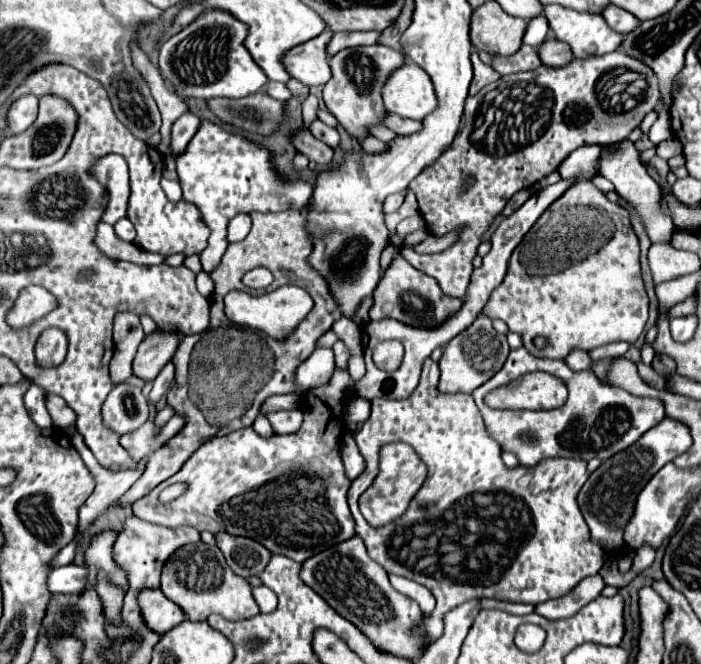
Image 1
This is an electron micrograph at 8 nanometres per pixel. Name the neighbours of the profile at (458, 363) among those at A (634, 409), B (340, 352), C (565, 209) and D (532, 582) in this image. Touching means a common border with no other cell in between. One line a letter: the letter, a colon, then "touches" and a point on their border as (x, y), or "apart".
A: touches (494, 373)
B: apart
C: touches (487, 315)
D: touches (447, 392)

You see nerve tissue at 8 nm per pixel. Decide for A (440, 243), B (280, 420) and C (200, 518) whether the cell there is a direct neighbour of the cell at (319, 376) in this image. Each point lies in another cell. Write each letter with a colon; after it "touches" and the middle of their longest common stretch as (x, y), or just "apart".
A: apart
B: apart
C: touches (322, 384)

